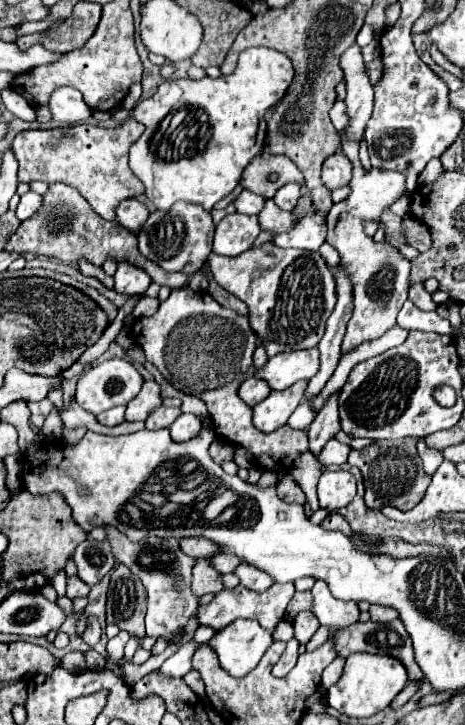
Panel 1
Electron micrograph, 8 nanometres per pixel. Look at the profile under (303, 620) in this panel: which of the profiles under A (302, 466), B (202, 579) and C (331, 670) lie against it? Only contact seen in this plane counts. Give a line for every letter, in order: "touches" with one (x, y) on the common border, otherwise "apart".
A: apart
B: apart
C: apart

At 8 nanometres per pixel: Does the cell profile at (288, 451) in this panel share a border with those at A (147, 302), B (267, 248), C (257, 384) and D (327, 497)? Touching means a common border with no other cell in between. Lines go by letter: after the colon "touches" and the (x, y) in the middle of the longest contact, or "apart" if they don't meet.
A: touches (151, 314)
B: touches (253, 330)
C: touches (239, 394)
D: apart

